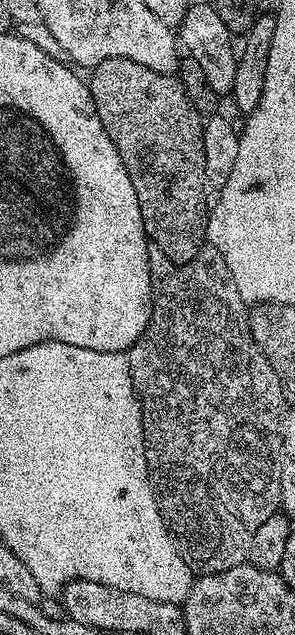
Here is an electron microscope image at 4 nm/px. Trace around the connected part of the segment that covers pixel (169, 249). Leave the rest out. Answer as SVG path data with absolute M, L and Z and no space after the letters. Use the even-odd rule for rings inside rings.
M126 59L99 61L87 75L89 92L95 101L99 121L107 129L107 137L115 145L131 185L139 197L139 209L143 217L145 234L149 242L171 263L186 263L206 246L205 230L209 224L210 208L205 207L205 162L203 161L203 116L193 108L180 78L176 74L164 75L147 69L147 65L135 65Z

